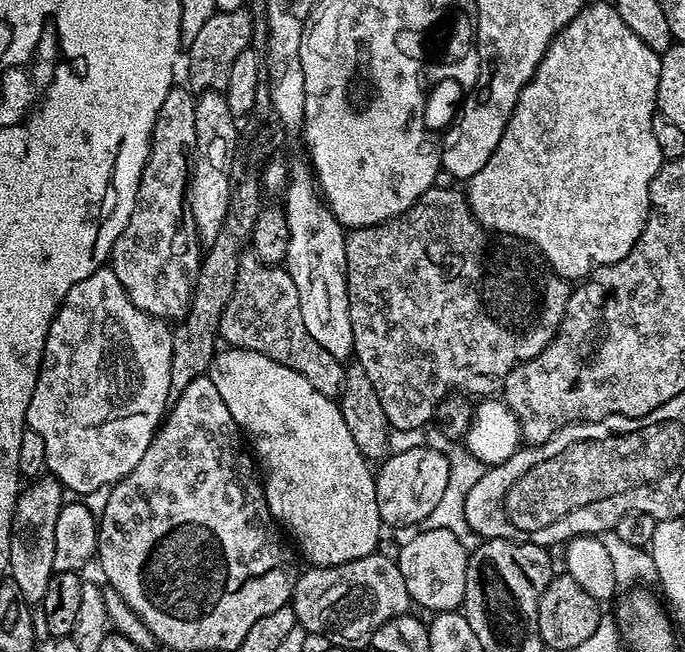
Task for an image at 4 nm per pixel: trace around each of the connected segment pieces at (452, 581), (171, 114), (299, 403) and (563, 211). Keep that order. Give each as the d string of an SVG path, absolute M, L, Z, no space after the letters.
M448 528L417 531L417 536L412 536L400 548L400 556L395 557L396 565L402 570L402 582L406 582L408 597L413 605L421 604L429 608L429 613L454 612L464 603L466 594L466 570L468 569L469 549L464 548L458 537Z
M173 86L158 110L158 118L154 118L152 145L148 147L148 161L142 170L136 205L130 214L130 222L126 222L122 234L118 234L110 257L112 273L116 275L118 282L122 282L130 302L134 302L138 310L165 322L179 322L187 314L202 259L202 248L198 243L195 227L181 221L182 216L185 217L188 212L188 186L196 155L196 96L187 87L184 88Z
M225 347L217 351L209 362L206 375L218 390L230 418L239 426L246 437L259 467L262 469L264 497L270 514L281 529L300 547L299 555L317 568L329 568L358 558L366 558L377 551L382 521L376 501L376 477L369 461L354 446L354 438L342 419L342 410L333 397L314 390L298 370L266 358L245 348Z
M585 3L583 10L573 18L564 29L550 42L542 62L538 62L538 70L526 82L526 86L518 94L518 102L510 114L510 122L506 122L506 130L502 134L502 142L494 146L494 154L490 154L490 162L478 170L466 181L468 205L476 220L485 230L492 234L503 234L508 238L525 240L534 245L544 255L544 261L552 267L563 280L580 282L592 275L595 268L618 262L630 254L634 242L642 234L644 223L648 220L650 207L650 182L654 174L658 174L665 158L662 150L658 150L658 141L654 138L652 119L656 111L656 95L658 94L658 70L660 69L660 53L650 50L626 22L618 15L615 3Z

